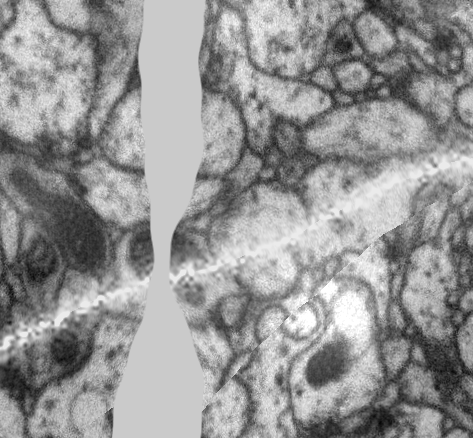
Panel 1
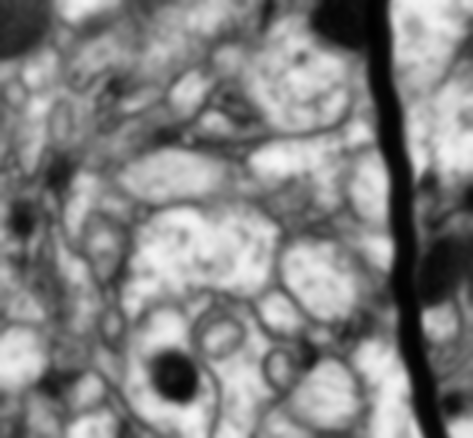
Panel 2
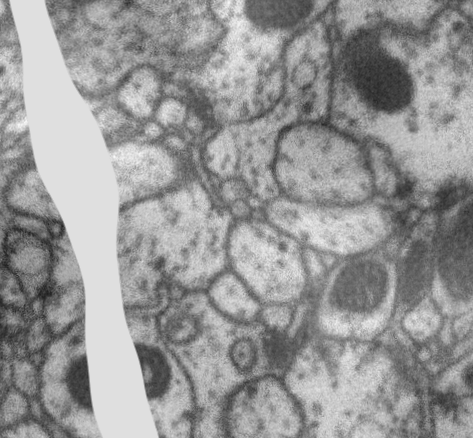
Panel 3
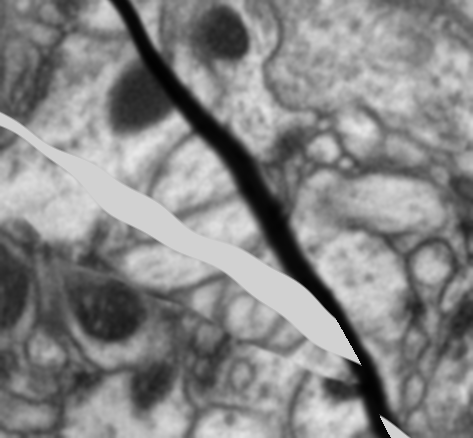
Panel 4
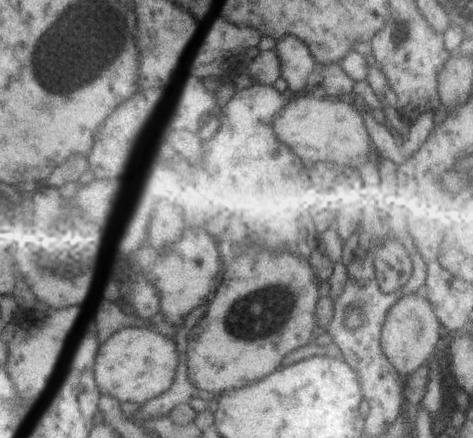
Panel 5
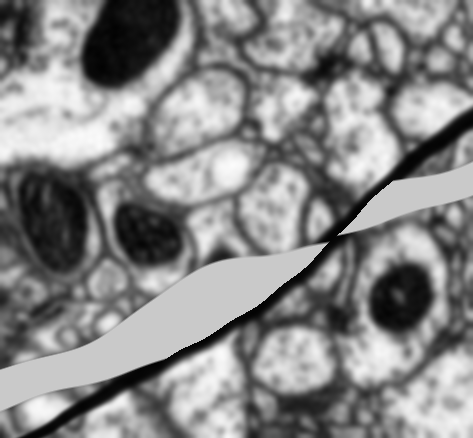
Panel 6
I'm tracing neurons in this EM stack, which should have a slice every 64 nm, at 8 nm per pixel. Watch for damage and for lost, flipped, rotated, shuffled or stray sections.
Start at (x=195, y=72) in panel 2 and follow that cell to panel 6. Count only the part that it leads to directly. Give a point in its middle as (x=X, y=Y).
(x=388, y=48)

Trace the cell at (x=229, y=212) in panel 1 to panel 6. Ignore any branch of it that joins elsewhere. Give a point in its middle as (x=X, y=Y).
(x=268, y=214)

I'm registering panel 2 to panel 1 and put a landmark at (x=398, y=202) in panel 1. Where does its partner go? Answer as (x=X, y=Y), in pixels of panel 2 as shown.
(x=151, y=241)

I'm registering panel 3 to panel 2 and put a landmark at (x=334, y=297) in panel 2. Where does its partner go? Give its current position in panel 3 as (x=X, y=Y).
(x=287, y=279)

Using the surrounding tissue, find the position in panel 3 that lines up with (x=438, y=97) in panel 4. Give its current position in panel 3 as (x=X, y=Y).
(x=5, y=95)

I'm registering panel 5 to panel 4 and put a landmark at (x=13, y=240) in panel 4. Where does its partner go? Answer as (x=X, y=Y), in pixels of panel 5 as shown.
(x=0, y=178)

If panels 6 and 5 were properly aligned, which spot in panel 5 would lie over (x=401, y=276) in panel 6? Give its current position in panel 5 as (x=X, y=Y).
(x=272, y=291)

